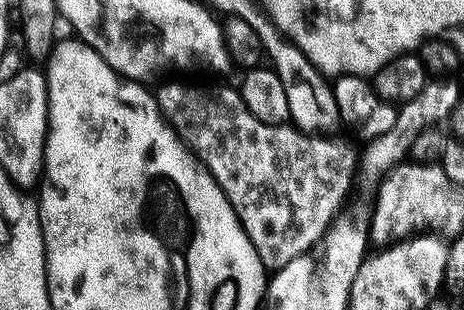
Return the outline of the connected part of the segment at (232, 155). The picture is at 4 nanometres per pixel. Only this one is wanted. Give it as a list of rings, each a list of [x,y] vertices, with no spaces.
[[[166,81],[162,82],[164,85],[160,89],[156,88],[154,90],[155,100],[159,102],[159,109],[163,112],[164,119],[167,120],[167,124],[170,125],[172,131],[183,140],[183,144],[195,154],[199,164],[203,165],[211,173],[216,184],[219,185],[225,195],[225,199],[229,199],[229,203],[235,208],[237,219],[241,223],[241,227],[245,227],[245,235],[249,235],[249,239],[253,243],[264,269],[274,271],[285,267],[285,263],[289,263],[293,259],[310,254],[327,236],[333,222],[336,220],[334,217],[338,215],[339,208],[346,203],[347,196],[351,193],[351,184],[355,181],[355,165],[357,169],[357,149],[355,153],[354,147],[349,142],[342,141],[339,137],[331,137],[335,135],[305,133],[290,123],[281,125],[261,123],[261,119],[257,119],[257,115],[253,115],[249,111],[249,107],[245,107],[238,88],[231,86],[230,89],[227,85],[186,85],[183,81]]]

